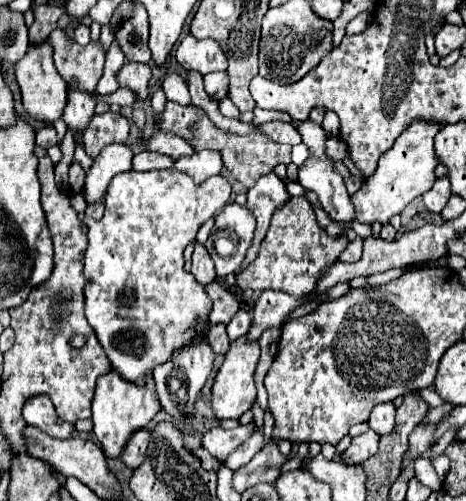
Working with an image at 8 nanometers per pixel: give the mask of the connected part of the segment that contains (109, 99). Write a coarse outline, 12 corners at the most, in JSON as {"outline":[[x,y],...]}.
{"outline":[[126,88],[93,98],[108,105],[132,106],[135,94]]}

